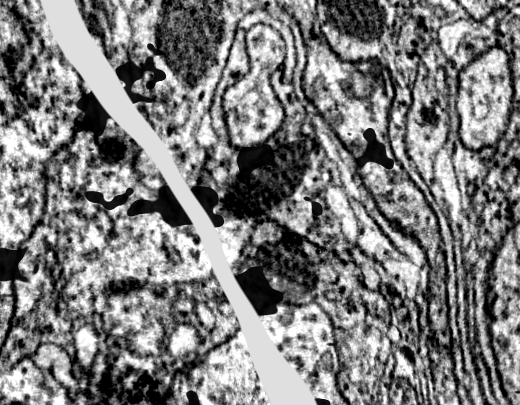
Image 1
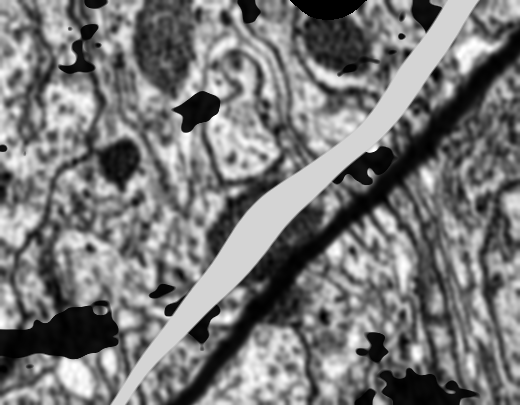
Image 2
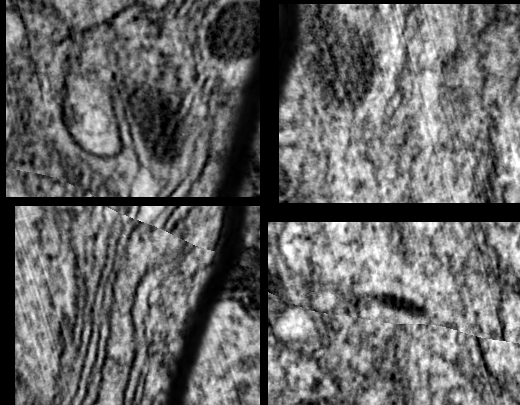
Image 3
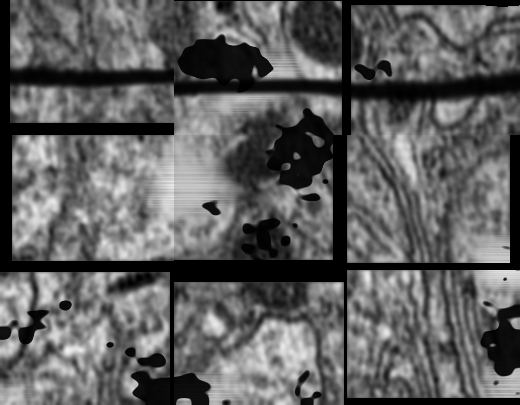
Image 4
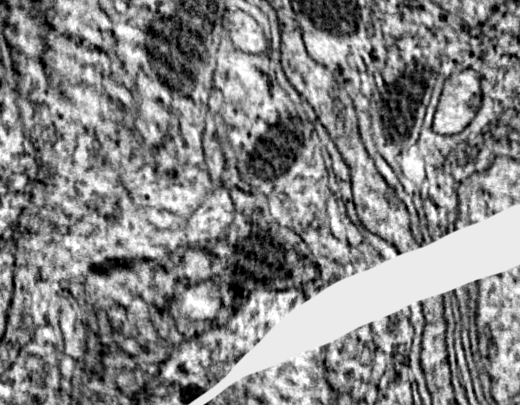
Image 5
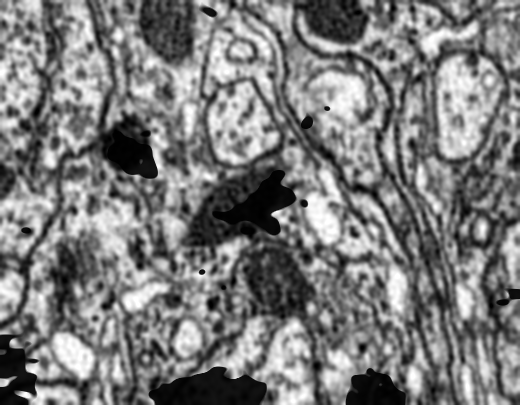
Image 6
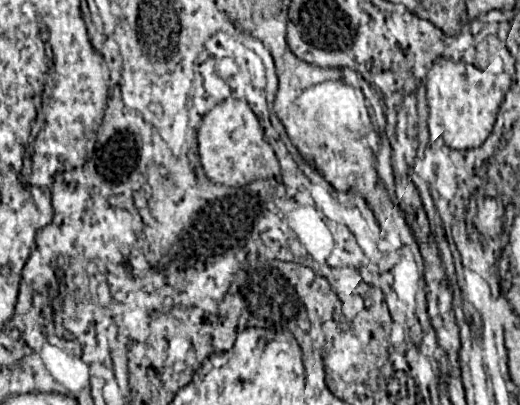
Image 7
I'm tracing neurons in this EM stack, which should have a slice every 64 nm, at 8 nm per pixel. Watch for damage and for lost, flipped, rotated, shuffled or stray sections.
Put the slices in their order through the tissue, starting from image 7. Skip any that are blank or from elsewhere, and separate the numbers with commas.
7, 6, 2, 1, 4, 3, 5

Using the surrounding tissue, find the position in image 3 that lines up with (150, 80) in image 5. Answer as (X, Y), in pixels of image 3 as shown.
(371, 102)

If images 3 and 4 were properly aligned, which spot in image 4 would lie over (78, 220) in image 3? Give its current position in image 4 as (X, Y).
(440, 179)

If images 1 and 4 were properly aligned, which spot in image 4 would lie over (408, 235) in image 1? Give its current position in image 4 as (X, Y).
(369, 208)

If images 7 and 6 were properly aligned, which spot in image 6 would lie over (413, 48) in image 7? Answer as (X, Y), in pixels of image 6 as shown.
(421, 34)

